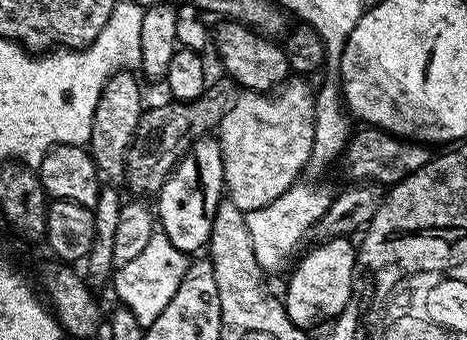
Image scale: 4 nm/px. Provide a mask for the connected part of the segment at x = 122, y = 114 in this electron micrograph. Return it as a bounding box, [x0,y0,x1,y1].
[87,73,143,185]

